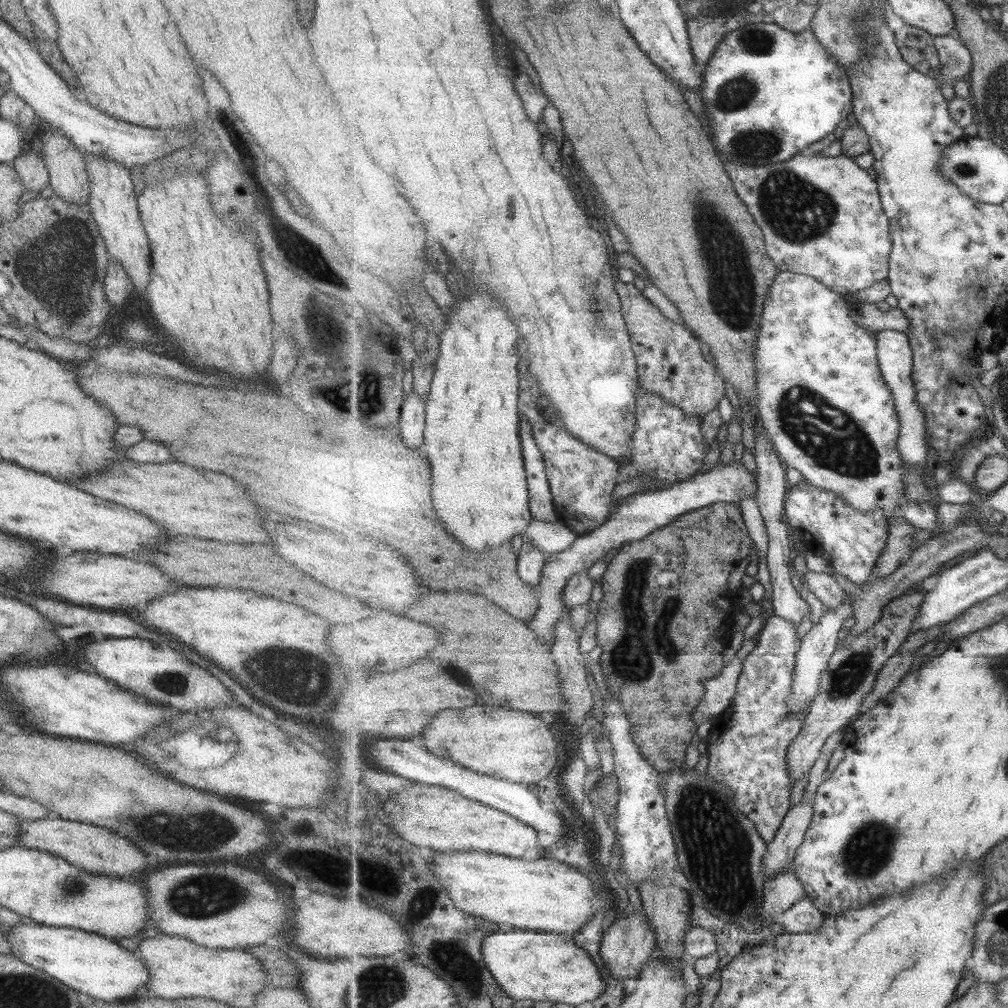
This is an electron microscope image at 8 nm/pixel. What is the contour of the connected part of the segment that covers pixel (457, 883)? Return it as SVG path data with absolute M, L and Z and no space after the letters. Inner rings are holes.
M457 851L451 854L439 854L435 860L431 858L431 875L449 891L451 901L463 912L483 916L497 924L509 924L511 928L525 930L541 930L541 933L570 934L579 933L581 928L593 918L593 900L597 890L593 890L589 882L577 868L541 856L528 862L521 858L493 854L485 851Z

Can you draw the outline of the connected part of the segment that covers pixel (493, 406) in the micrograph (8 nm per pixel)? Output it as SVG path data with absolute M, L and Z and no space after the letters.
M476 288L470 289L470 294L465 301L456 301L456 305L450 314L447 314L448 325L446 330L439 337L439 357L436 360L436 373L431 388L431 395L427 401L427 417L426 417L426 429L425 450L429 461L432 464L432 478L433 478L433 500L437 504L437 512L441 512L441 520L445 520L445 528L449 528L449 532L463 544L467 546L469 550L477 550L481 553L492 552L493 548L499 548L501 544L513 540L515 536L524 534L527 530L527 526L534 520L530 509L530 492L528 485L528 472L526 471L524 453L522 446L522 438L520 437L521 428L521 412L519 411L519 356L517 356L517 340L519 340L519 330L517 326L505 316L505 310L503 306L493 300L491 296L487 296L487 292L479 292Z

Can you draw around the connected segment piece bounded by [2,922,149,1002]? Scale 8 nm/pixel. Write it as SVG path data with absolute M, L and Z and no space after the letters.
M34 922L13 926L13 930L7 932L5 946L7 948L2 949L17 960L43 970L47 976L77 992L105 1002L119 1002L135 996L137 990L143 990L149 976L145 974L143 963L136 953L121 947L116 940L75 928L51 927Z

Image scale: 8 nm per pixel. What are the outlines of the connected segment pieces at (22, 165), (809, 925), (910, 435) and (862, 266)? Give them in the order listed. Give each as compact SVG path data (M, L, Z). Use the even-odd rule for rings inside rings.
M33 150L27 154L21 152L11 165L20 178L23 191L39 193L48 185L48 174L42 154Z
M807 895L801 902L785 911L782 927L786 933L807 934L817 932L823 926L824 912L817 909L813 900Z
M886 330L877 335L878 339L878 359L880 360L881 370L884 372L885 382L893 392L895 404L897 404L897 414L901 418L900 442L897 445L903 465L908 468L908 474L904 478L908 486L908 499L912 501L931 500L931 492L923 485L922 472L927 464L929 456L929 442L926 442L927 421L925 421L925 411L921 411L917 403L917 389L915 380L912 378L914 369L914 352L910 345L910 338L906 332Z
M797 154L789 162L769 166L749 166L724 161L741 200L763 228L769 256L781 271L815 277L835 292L853 294L888 278L893 248L892 228L880 199L880 186L867 169L861 168L850 156L835 157Z

